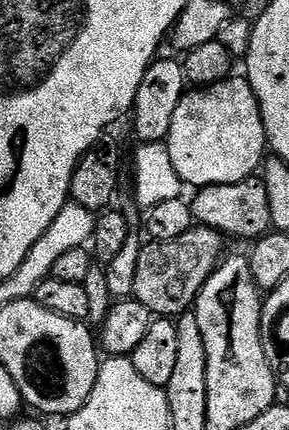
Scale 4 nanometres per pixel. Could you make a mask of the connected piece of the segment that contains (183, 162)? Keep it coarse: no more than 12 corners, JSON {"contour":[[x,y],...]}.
{"contour":[[247,78],[189,90],[166,146],[189,188],[265,162]]}

